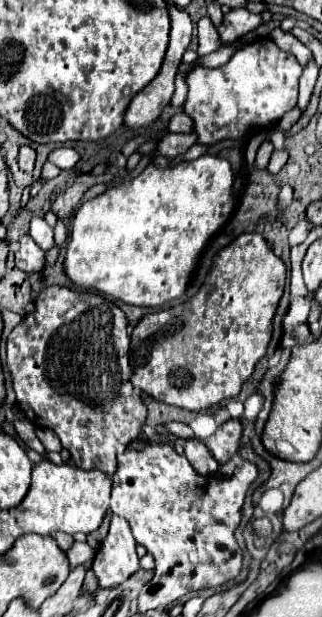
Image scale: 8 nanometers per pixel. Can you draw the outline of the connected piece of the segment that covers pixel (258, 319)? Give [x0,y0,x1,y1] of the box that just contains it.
[130,233,286,411]

